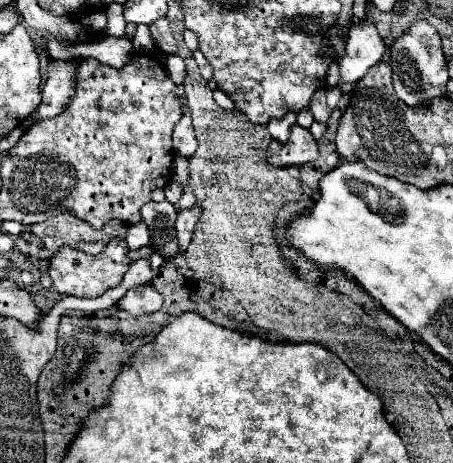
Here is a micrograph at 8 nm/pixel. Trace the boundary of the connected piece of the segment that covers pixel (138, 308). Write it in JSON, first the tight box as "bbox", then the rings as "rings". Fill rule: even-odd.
{"bbox":[117,284,163,316],"rings":[[[147,284],[147,286],[133,286],[117,302],[117,306],[121,310],[127,310],[127,312],[135,314],[135,316],[141,316],[141,314],[157,312],[163,306],[163,298],[151,284]]]}

